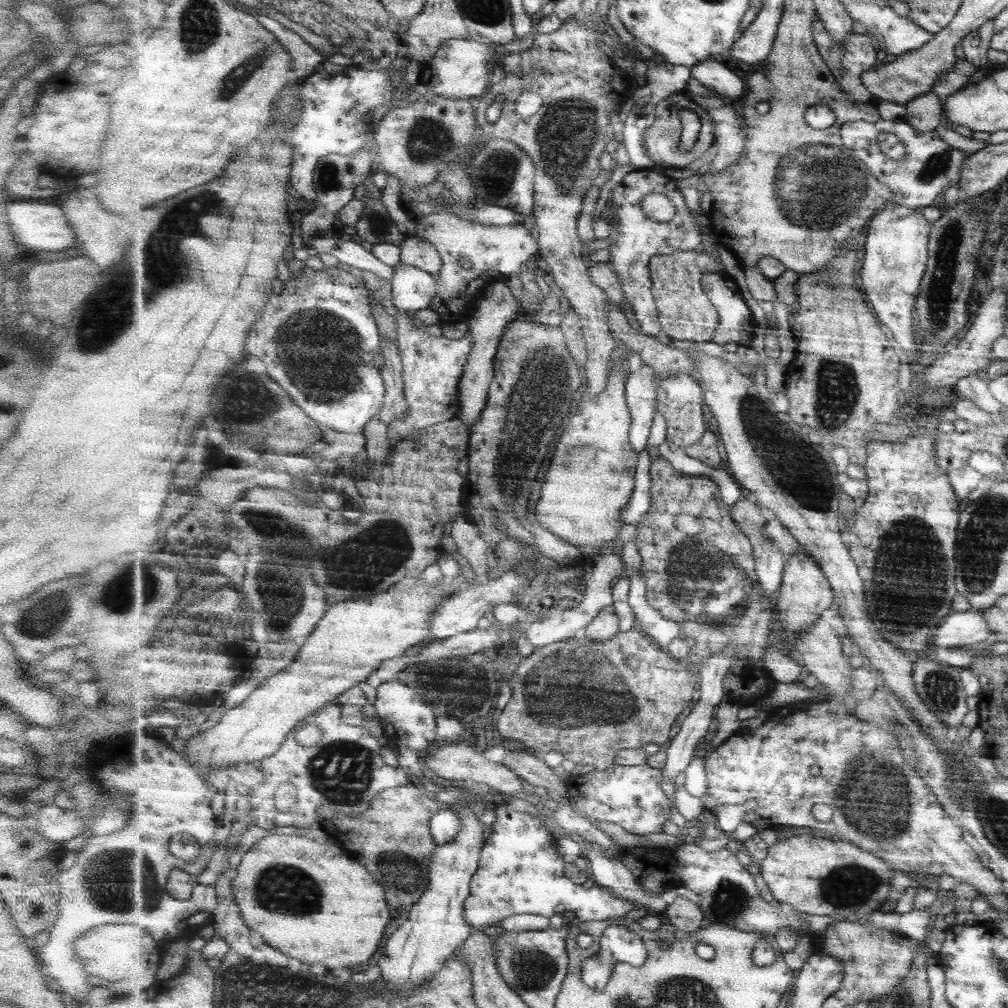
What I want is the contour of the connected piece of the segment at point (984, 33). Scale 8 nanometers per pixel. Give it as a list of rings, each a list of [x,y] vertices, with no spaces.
[[[995,19],[981,26],[977,31],[968,34],[962,40],[965,58],[980,70],[989,62],[988,54],[992,49],[992,38],[996,35]]]

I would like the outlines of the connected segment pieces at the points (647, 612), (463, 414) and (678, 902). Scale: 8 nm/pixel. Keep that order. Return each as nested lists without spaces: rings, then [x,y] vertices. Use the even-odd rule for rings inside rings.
[[[642,573],[629,576],[632,580],[628,604],[634,612],[634,627],[651,636],[659,646],[668,649],[674,639],[681,634],[681,624],[665,618],[647,600],[647,585]]]
[[[501,280],[487,285],[483,292],[483,301],[479,315],[466,320],[467,333],[472,334],[474,348],[471,349],[470,361],[468,362],[462,378],[462,385],[459,388],[459,399],[462,400],[462,408],[459,409],[458,418],[467,429],[473,429],[473,426],[482,419],[482,412],[487,407],[487,398],[490,397],[490,387],[493,383],[495,356],[511,321],[519,314],[525,314],[522,304],[518,301],[505,281]]]
[[[677,897],[670,902],[665,912],[669,923],[679,930],[686,931],[687,935],[699,931],[705,922],[705,913],[700,904],[695,904],[687,898]]]

